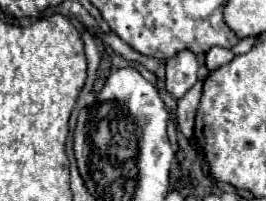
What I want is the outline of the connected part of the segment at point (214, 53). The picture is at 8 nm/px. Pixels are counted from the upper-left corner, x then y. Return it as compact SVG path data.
M214 46L214 48L210 48L210 50L208 50L208 54L206 54L206 68L208 68L208 70L216 70L218 66L222 66L222 64L230 62L230 60L232 60L232 56L234 56L234 54L232 54L230 50Z

